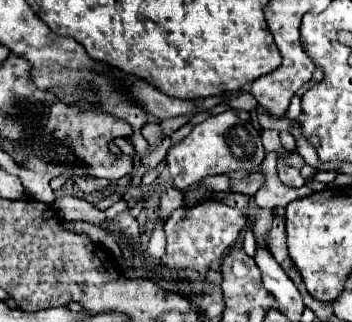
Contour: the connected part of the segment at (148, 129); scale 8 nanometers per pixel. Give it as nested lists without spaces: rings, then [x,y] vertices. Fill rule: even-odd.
[[[147,123],[142,128],[141,134],[151,147],[158,146],[163,140],[161,124]]]

